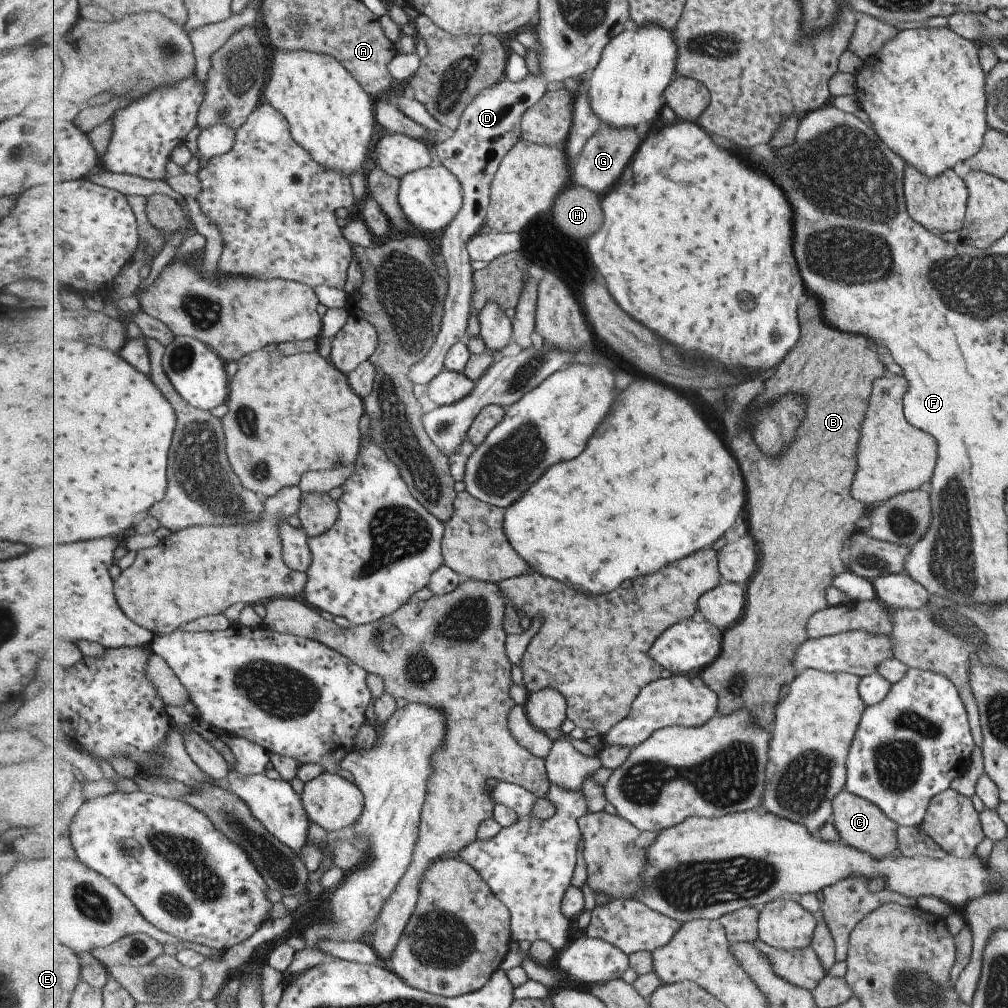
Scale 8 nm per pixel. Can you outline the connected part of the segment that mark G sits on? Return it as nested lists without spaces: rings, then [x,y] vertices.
[[[602,123],[601,128],[587,141],[579,160],[571,163],[571,185],[586,187],[598,196],[601,192],[608,192],[607,190],[621,178],[621,174],[639,150],[643,141],[639,140],[639,136],[638,130],[633,127],[616,127]]]

